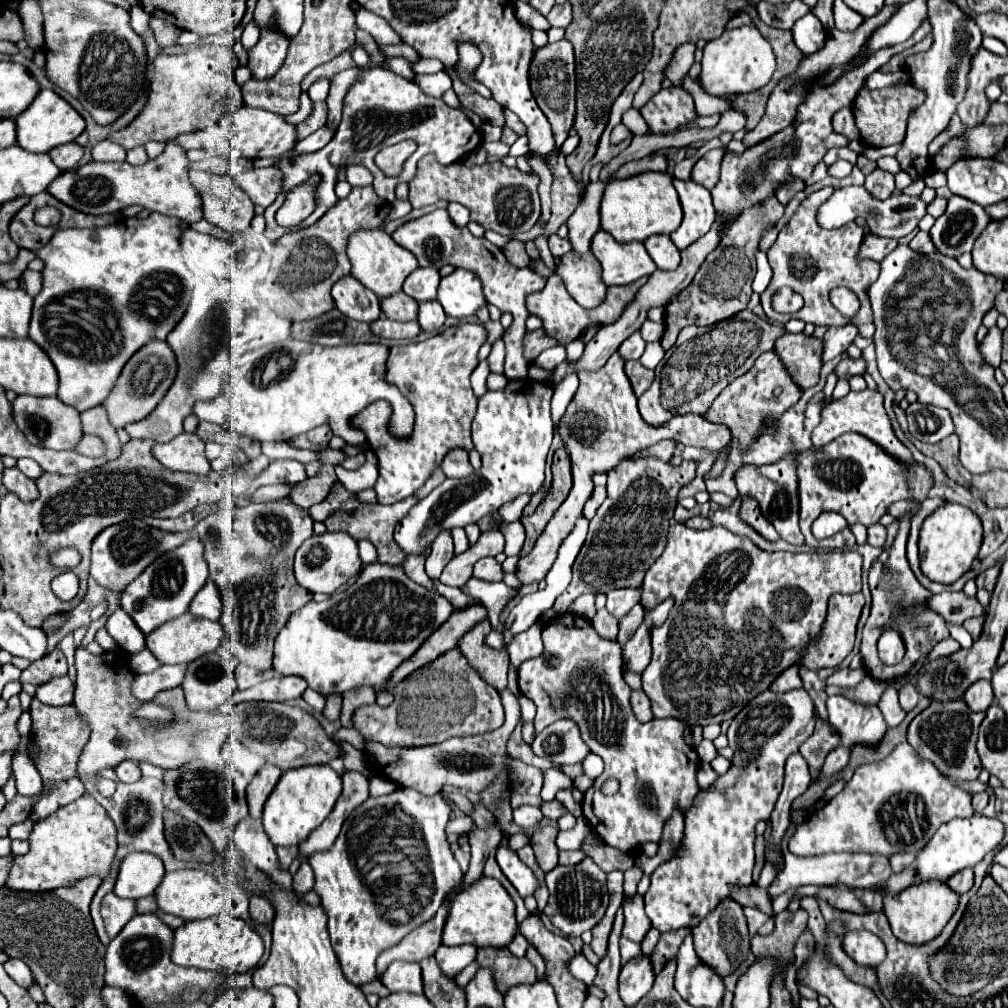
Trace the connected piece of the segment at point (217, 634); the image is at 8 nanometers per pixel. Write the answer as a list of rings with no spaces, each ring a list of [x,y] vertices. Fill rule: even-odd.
[[[185,613],[173,621],[163,623],[155,631],[151,631],[147,637],[147,649],[161,661],[161,663],[191,663],[199,655],[211,653],[221,645],[223,639],[223,629],[219,621],[207,621],[207,619],[197,619],[191,613]]]

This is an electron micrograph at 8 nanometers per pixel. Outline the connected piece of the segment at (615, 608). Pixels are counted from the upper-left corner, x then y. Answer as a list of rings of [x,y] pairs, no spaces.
[[[641,587],[639,589],[613,589],[607,593],[607,609],[617,619],[627,615],[633,605],[637,605],[641,599]]]

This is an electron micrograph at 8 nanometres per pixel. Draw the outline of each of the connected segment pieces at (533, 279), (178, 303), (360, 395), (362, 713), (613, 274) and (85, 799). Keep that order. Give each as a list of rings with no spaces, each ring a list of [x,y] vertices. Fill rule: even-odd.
[[[437,209],[433,213],[427,213],[415,221],[409,221],[401,225],[393,235],[397,245],[411,251],[419,263],[419,267],[443,267],[453,265],[467,269],[475,273],[483,285],[483,295],[487,303],[499,307],[501,311],[509,311],[513,315],[513,323],[503,333],[505,343],[505,377],[507,379],[527,379],[527,361],[523,357],[523,337],[525,337],[525,319],[529,317],[529,311],[525,307],[525,297],[529,293],[541,291],[545,287],[545,277],[541,277],[531,267],[517,269],[513,267],[503,253],[489,251],[489,243],[485,239],[477,239],[469,233],[467,227],[457,227],[447,215],[447,209]]]
[[[151,213],[147,219],[127,219],[115,225],[107,225],[103,229],[57,229],[55,237],[39,251],[39,257],[45,261],[43,267],[43,289],[33,299],[33,317],[29,327],[29,337],[49,355],[57,373],[59,373],[59,391],[57,397],[65,403],[75,407],[79,413],[91,407],[97,407],[105,401],[111,393],[123,365],[129,357],[147,345],[151,339],[165,339],[173,327],[181,321],[189,307],[189,291],[181,287],[181,247],[179,235],[187,229],[185,223],[179,219],[171,219],[167,215]],[[149,289],[161,289],[173,299],[171,307],[177,307],[177,313],[163,313],[159,309],[157,297],[147,297]]]
[[[293,341],[281,351],[249,351],[223,379],[221,393],[211,401],[195,405],[195,415],[201,421],[217,423],[255,441],[289,441],[295,435],[307,433],[327,423],[347,445],[361,445],[365,443],[365,435],[363,431],[351,427],[351,417],[373,401],[385,399],[393,409],[389,431],[395,437],[407,439],[413,433],[415,413],[399,389],[391,387],[383,379],[387,351],[389,349],[381,343],[341,345],[327,349],[301,341]],[[269,359],[277,359],[281,365],[279,377],[271,381],[263,377]]]
[[[451,649],[433,663],[413,671],[393,689],[395,701],[387,707],[363,705],[351,721],[353,727],[371,741],[383,743],[385,747],[425,747],[443,743],[449,737],[465,737],[495,731],[503,725],[503,705],[499,693],[487,685],[469,667],[467,659],[459,649]]]
[[[599,229],[591,241],[591,253],[601,265],[605,285],[627,285],[641,277],[649,277],[657,267],[647,255],[643,243],[617,243]]]
[[[89,793],[37,821],[33,829],[83,829],[83,837],[73,831],[61,831],[33,841],[27,855],[11,861],[5,887],[13,891],[53,891],[65,885],[73,885],[89,875],[99,875],[101,879],[109,875],[111,861],[117,851],[115,825],[111,823],[107,811],[103,811],[103,807],[99,807],[99,803],[95,803]]]

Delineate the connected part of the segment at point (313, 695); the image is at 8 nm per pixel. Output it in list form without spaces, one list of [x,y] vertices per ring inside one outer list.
[[[305,689],[305,693],[301,695],[315,711],[323,711],[323,707],[325,707],[325,697],[323,695],[319,695],[317,691],[311,691],[311,689]]]

